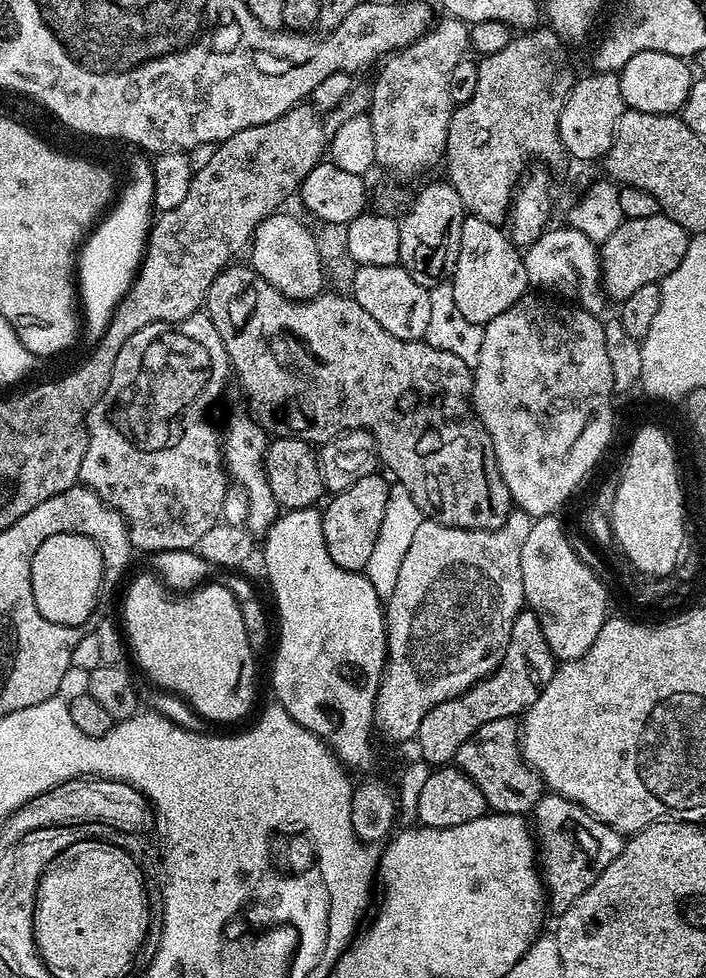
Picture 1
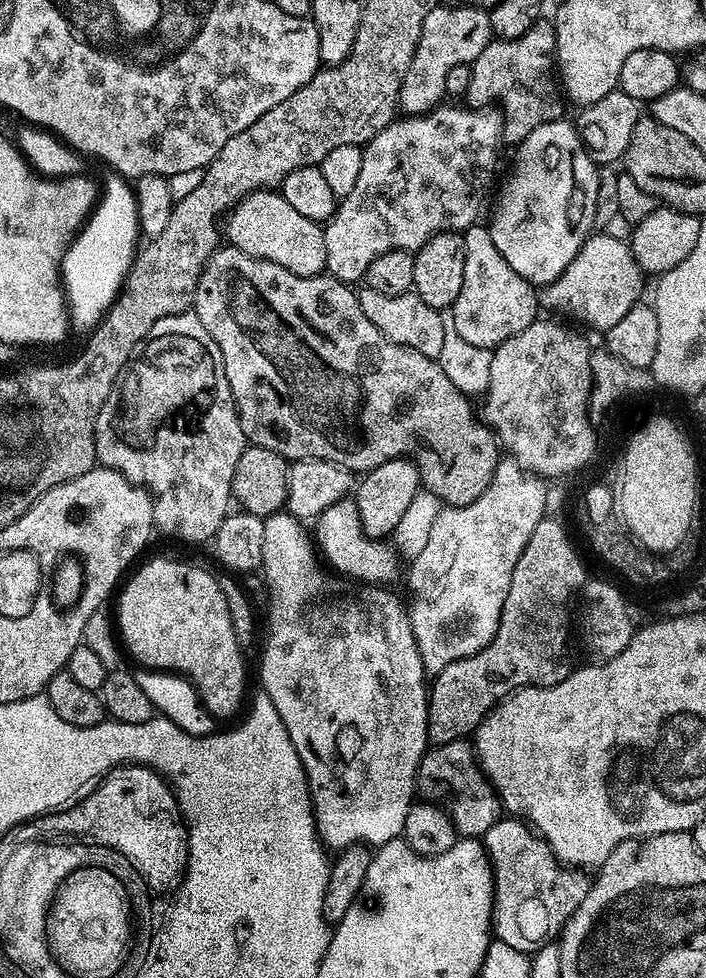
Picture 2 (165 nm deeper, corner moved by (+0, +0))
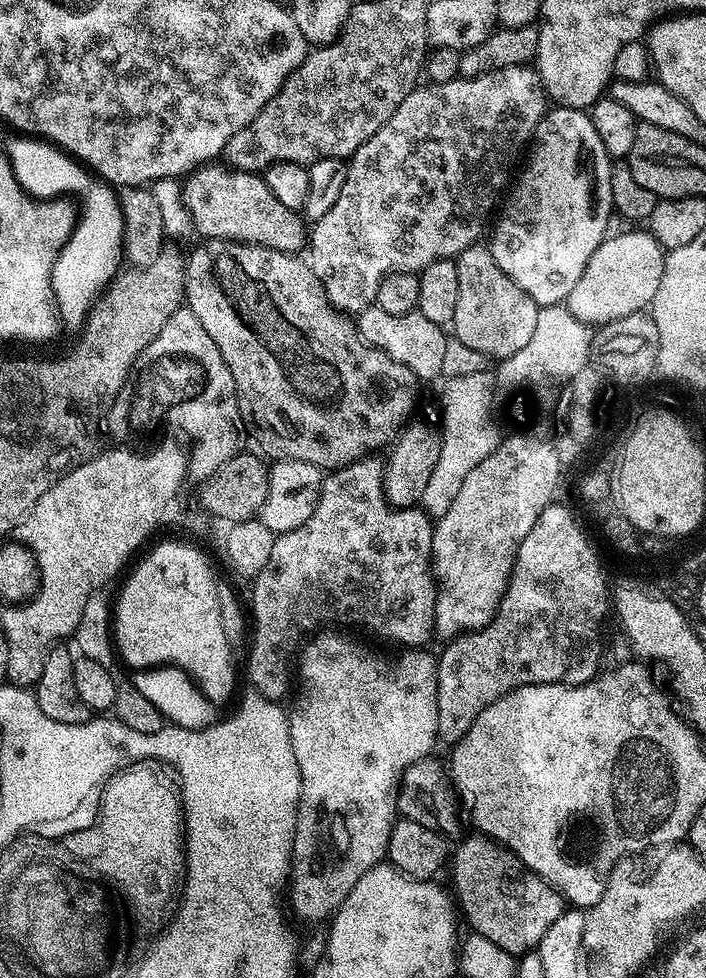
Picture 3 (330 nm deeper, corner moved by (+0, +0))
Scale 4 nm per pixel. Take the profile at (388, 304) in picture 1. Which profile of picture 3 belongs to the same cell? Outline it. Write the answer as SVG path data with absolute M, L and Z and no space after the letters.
M375 306L359 313L355 321L360 339L370 348L377 348L386 353L394 362L402 362L416 376L417 381L432 380L441 375L442 362L445 360L446 344L449 337L444 334L441 325L422 318L419 310L410 314L386 314L386 310Z

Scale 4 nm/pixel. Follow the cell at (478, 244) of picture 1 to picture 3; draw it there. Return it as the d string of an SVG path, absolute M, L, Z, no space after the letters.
M487 243L471 244L466 250L462 250L460 256L455 257L455 261L458 270L458 306L450 325L451 331L456 331L453 332L455 339L497 361L518 354L518 350L522 350L522 346L526 346L526 342L530 342L530 337L534 334L534 325L538 323L538 305L532 301L530 294L526 294L526 290L522 290L511 278L502 274L502 266L494 262L494 254Z

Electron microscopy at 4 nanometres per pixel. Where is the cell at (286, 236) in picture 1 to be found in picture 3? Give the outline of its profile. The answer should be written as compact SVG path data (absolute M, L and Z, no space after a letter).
M218 162L199 165L185 175L181 183L182 200L191 216L193 229L205 239L238 240L244 243L265 245L286 252L296 252L306 242L306 224L297 212L278 201L270 192L263 177L253 172L243 172Z

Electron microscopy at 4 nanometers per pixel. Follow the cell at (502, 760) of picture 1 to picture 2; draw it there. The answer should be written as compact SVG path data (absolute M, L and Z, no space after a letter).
M467 739L429 747L416 772L416 786L421 793L428 795L425 797L446 806L448 817L461 837L483 838L486 830L490 830L490 826L501 819L500 798L480 769L473 745Z

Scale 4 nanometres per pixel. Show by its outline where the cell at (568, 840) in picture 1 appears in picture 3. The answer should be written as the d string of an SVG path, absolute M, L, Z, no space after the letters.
M483 834L471 835L465 835L450 856L451 891L462 916L464 911L468 919L467 927L482 934L482 938L490 938L494 946L502 946L502 950L517 958L539 949L546 930L550 930L566 911L564 897L541 876L524 867L524 863L507 848Z

